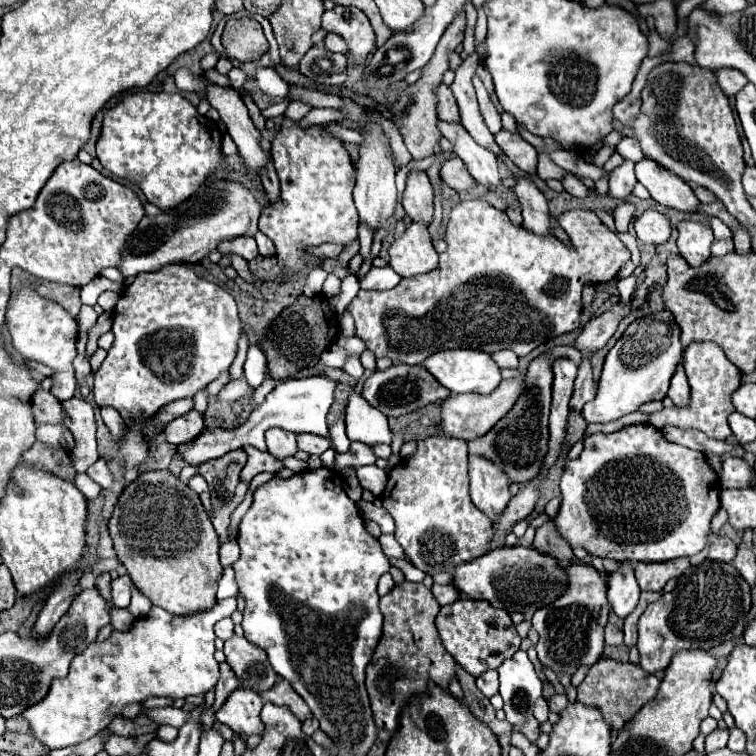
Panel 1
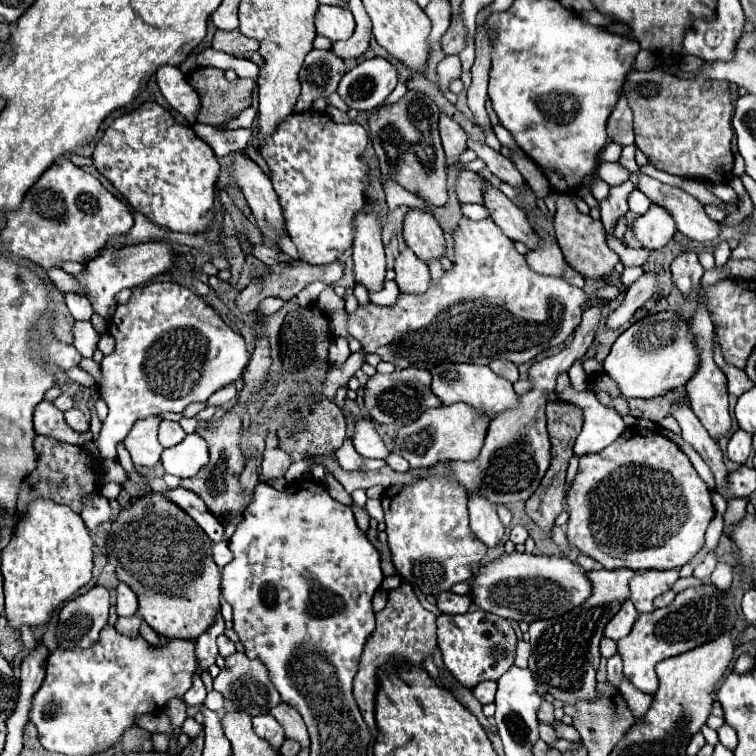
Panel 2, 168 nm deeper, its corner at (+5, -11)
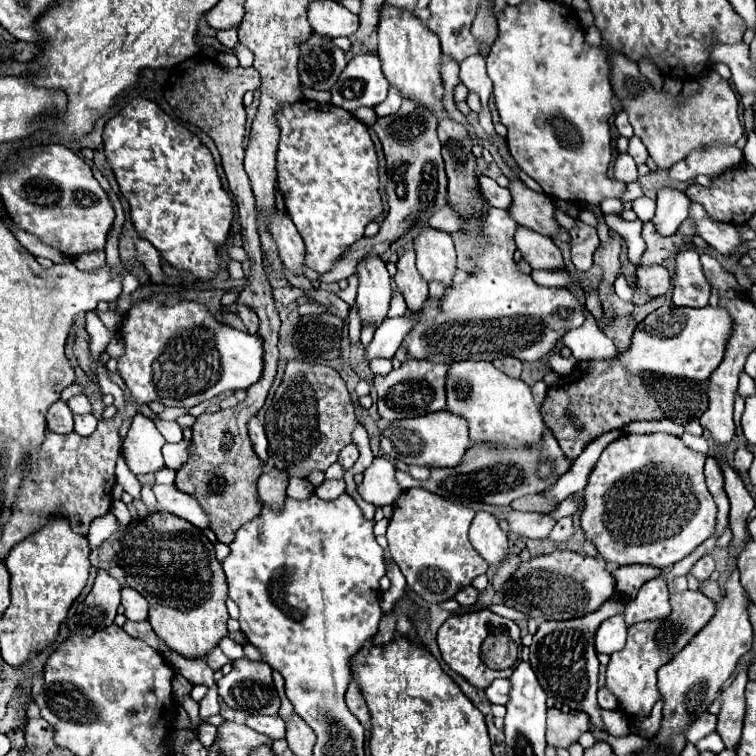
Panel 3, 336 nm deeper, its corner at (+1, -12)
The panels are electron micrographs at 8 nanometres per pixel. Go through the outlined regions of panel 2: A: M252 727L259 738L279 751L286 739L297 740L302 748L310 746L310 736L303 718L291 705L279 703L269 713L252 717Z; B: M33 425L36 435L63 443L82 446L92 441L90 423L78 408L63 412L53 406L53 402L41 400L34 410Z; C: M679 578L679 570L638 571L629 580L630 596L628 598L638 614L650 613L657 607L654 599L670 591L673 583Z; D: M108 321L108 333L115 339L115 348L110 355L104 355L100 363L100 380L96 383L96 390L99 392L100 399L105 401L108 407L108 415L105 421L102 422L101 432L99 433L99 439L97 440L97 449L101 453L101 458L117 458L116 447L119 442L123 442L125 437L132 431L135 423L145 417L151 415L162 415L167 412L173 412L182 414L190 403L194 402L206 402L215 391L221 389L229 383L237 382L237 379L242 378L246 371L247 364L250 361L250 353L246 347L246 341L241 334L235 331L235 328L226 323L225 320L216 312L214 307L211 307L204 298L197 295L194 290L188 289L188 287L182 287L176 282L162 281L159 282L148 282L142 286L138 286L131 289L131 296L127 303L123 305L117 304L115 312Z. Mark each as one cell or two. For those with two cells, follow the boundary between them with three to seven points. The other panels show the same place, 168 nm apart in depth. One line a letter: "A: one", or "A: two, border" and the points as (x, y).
A: two, border (268, 713), (282, 727), (286, 738)
B: two, border (64, 412), (64, 420), (77, 433), (84, 433), (89, 430)
C: one
D: one

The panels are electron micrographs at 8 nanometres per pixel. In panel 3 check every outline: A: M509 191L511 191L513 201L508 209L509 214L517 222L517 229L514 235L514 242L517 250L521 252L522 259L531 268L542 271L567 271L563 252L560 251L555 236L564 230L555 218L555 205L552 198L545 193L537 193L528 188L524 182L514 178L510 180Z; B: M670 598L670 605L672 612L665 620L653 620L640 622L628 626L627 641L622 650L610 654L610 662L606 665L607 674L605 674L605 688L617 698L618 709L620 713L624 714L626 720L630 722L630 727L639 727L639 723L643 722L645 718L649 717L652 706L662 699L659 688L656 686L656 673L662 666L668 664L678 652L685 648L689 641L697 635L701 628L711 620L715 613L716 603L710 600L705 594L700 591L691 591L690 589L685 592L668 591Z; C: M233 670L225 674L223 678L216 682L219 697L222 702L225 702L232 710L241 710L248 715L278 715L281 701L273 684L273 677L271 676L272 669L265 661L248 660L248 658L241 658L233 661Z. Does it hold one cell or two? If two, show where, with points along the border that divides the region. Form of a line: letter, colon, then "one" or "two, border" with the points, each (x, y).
A: two, border (518, 226), (529, 227), (553, 238)
B: one
C: one

